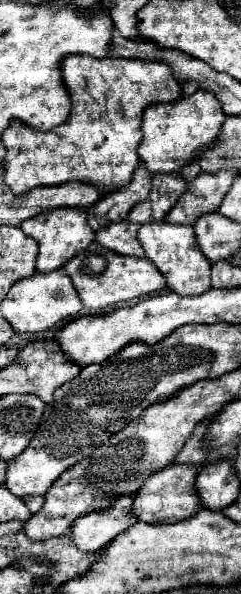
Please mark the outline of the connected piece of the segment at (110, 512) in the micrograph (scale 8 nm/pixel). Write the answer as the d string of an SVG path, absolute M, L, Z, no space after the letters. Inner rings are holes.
M123 494L115 504L103 508L103 512L91 512L91 516L75 520L75 528L71 528L75 544L79 544L83 552L97 552L105 548L111 540L137 522L131 508L133 494Z

